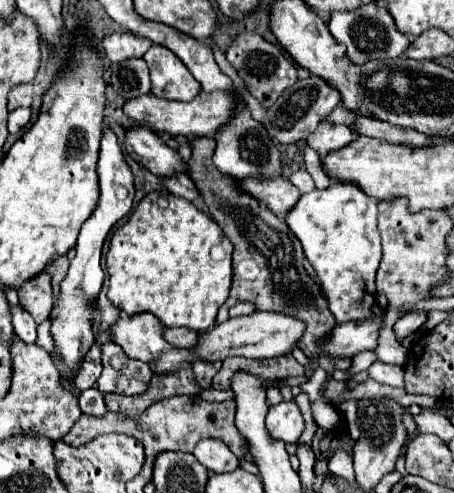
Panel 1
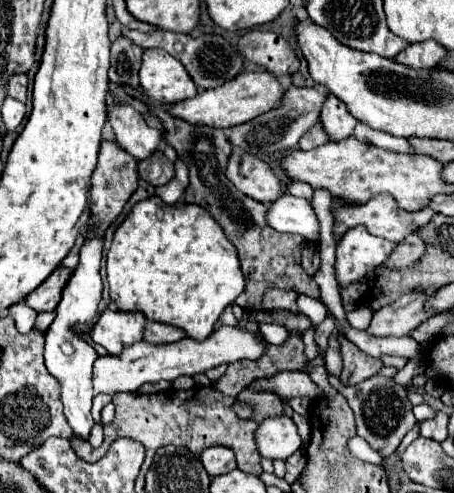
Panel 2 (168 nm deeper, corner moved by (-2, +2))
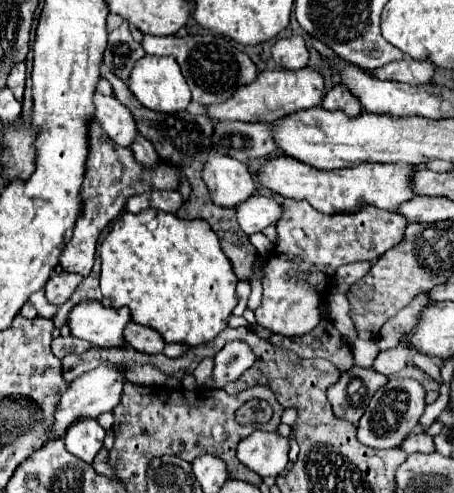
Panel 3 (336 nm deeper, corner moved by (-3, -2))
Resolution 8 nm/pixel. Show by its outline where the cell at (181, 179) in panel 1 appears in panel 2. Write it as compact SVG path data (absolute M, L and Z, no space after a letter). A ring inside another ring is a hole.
M161 149L139 161L139 177L149 185L165 185L173 175L173 163L163 155Z

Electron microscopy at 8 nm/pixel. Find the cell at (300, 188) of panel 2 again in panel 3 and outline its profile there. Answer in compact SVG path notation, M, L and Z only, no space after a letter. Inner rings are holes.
M282 199L282 205L286 207L286 215L276 227L276 259L270 259L264 267L264 295L254 313L258 323L272 333L298 337L310 333L320 323L318 305L336 269L354 261L374 261L390 251L404 237L408 221L404 215L378 209L376 205L362 205L354 213L336 215L324 215L308 201Z

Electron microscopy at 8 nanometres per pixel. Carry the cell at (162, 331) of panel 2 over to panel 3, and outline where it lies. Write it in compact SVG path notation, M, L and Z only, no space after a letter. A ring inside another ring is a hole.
M130 323L124 331L124 339L128 347L140 351L140 353L162 353L166 343L160 339L158 331L152 331L148 327L140 327L138 323Z

